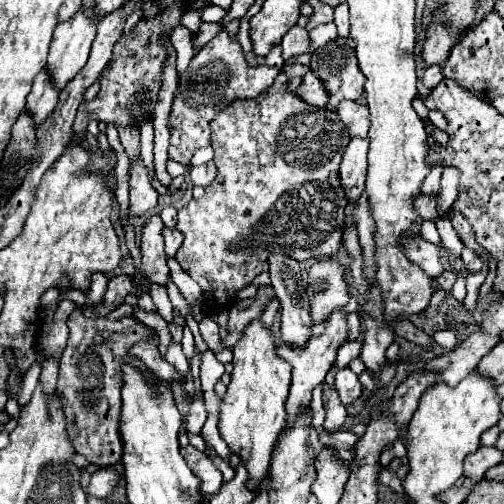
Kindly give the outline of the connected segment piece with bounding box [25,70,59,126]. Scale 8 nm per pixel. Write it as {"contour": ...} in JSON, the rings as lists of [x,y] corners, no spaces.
{"contour":[[[41,70],[33,82],[33,90],[27,96],[25,112],[33,118],[35,126],[41,126],[41,122],[45,122],[45,118],[55,110],[57,102],[59,102],[59,92],[49,82],[49,74]]]}

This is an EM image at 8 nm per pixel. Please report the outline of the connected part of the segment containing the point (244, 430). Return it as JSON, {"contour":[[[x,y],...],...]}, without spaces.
{"contour":[[[259,320],[245,328],[243,338],[233,348],[233,356],[231,384],[227,386],[227,394],[223,396],[219,410],[219,434],[227,442],[229,450],[239,454],[245,464],[249,472],[247,486],[253,492],[259,492],[261,482],[269,474],[275,442],[285,428],[285,402],[291,386],[291,366],[275,356],[273,334],[269,328],[263,328]]]}

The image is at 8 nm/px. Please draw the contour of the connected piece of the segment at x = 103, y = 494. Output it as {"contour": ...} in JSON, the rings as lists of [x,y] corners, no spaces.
{"contour":[[[107,466],[107,468],[101,468],[97,470],[93,476],[91,476],[91,484],[89,484],[89,496],[95,496],[95,498],[107,498],[111,494],[111,490],[117,486],[121,474],[113,468],[113,466]]]}

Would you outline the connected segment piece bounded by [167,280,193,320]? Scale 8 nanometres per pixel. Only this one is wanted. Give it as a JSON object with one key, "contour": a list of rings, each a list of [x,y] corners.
{"contour":[[[169,280],[169,284],[167,284],[167,292],[169,292],[169,300],[171,300],[171,304],[173,304],[173,308],[175,308],[175,312],[185,320],[189,314],[191,314],[191,310],[193,310],[193,304],[189,304],[183,296],[181,296],[181,292],[179,292],[179,288]]]}

